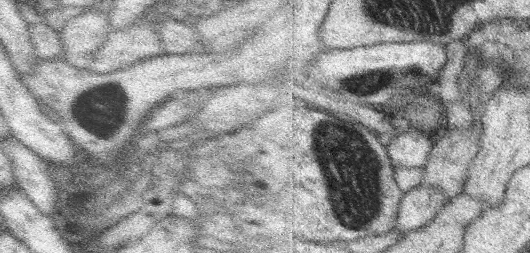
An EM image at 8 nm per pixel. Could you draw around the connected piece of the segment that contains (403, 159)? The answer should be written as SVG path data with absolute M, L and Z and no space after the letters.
M415 125L400 132L388 146L392 161L397 167L421 168L429 162L437 136Z

